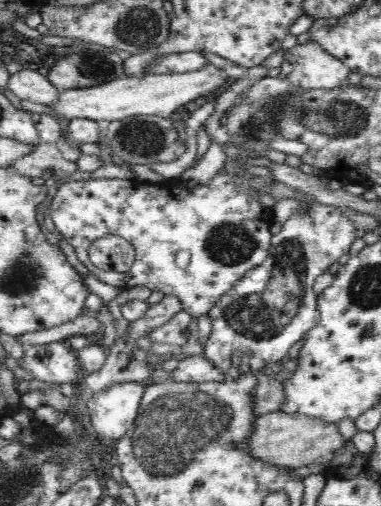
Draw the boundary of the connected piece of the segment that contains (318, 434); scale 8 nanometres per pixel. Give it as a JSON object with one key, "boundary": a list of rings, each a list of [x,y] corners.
{"boundary":[[[280,411],[256,416],[252,437],[248,439],[248,454],[252,458],[267,461],[270,465],[278,465],[292,470],[298,469],[302,465],[322,465],[329,462],[338,449],[342,449],[342,447],[346,447],[346,443],[350,443],[350,440],[347,441],[340,435],[337,425],[338,423],[324,423],[316,418],[286,414]]]}

